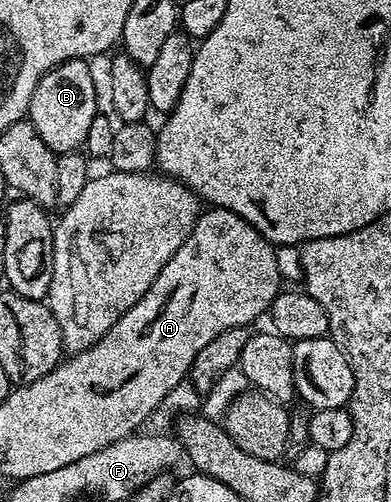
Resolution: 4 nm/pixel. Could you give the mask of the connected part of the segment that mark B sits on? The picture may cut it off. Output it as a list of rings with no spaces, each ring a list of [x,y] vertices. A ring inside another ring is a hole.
[[[88,60],[62,62],[51,68],[38,82],[38,86],[34,86],[34,94],[30,98],[27,119],[31,120],[34,130],[38,130],[42,142],[46,142],[46,146],[50,146],[50,150],[54,153],[74,152],[83,149],[87,142],[90,124],[98,113],[98,101],[88,63]]]

